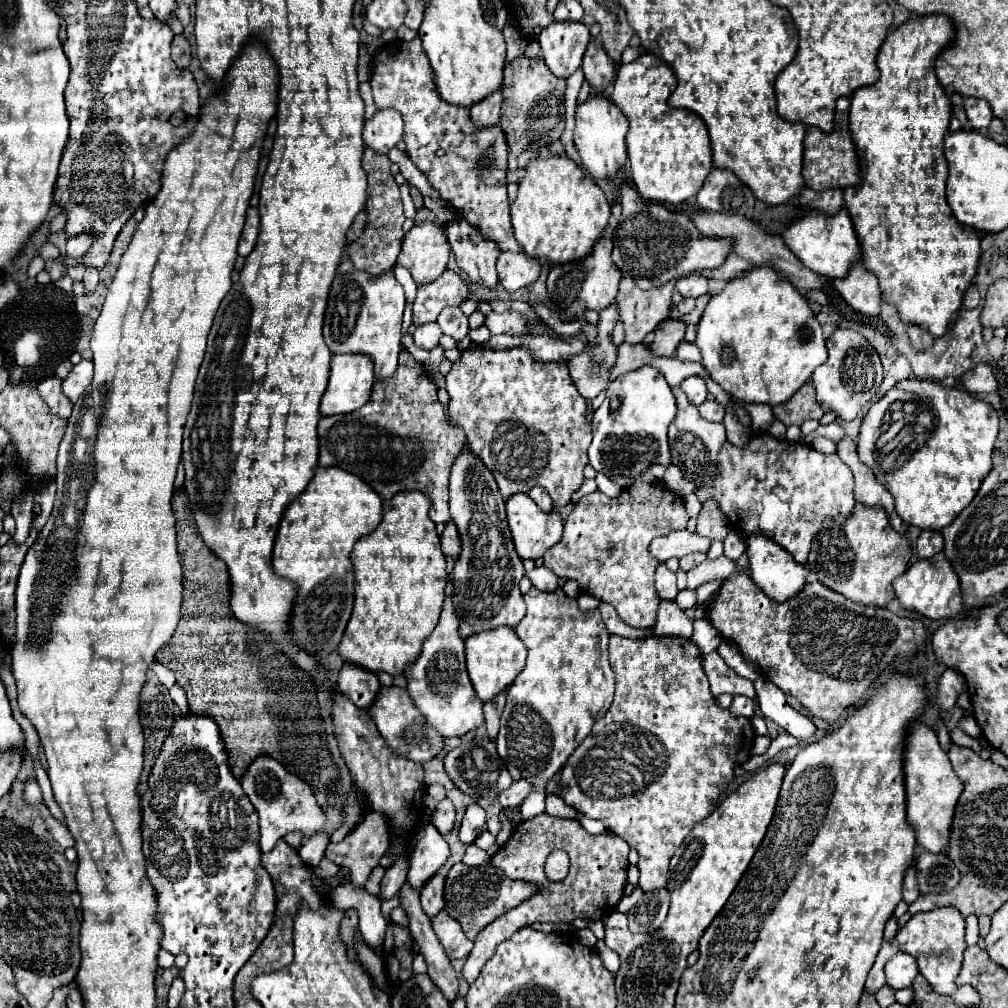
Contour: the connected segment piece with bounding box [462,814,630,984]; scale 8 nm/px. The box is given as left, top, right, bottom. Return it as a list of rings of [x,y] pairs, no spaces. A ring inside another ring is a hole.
[[[540,814],[532,820],[520,822],[512,838],[496,852],[496,856],[492,858],[492,864],[504,870],[504,874],[510,878],[536,882],[540,886],[540,892],[534,894],[530,900],[524,900],[518,908],[512,908],[510,912],[502,914],[498,920],[488,924],[478,934],[478,938],[474,940],[474,948],[462,968],[462,978],[468,984],[472,984],[478,978],[482,966],[494,954],[494,948],[502,940],[508,940],[518,928],[530,926],[534,922],[572,922],[576,918],[600,920],[612,914],[618,900],[624,894],[628,852],[630,852],[630,846],[620,836],[612,832],[592,836],[586,830],[582,830],[578,820],[564,820],[550,814]],[[556,848],[566,850],[570,856],[570,872],[562,882],[550,882],[544,874],[544,862],[548,854]]]

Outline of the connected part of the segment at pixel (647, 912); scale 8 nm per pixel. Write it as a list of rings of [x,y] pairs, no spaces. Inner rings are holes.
[[[660,888],[654,892],[644,892],[640,902],[628,912],[630,930],[640,932],[652,932],[656,930],[668,914],[670,908],[670,892],[668,888]]]

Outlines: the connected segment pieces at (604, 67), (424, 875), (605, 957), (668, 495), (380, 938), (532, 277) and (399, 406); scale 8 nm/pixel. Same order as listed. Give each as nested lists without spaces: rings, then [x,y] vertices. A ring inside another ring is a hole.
[[[594,38],[590,40],[590,44],[586,48],[586,54],[582,60],[582,70],[584,70],[586,80],[592,86],[592,92],[596,92],[596,94],[602,94],[616,76],[614,62],[608,58],[606,50],[600,44],[596,44]]]
[[[428,824],[414,840],[410,850],[410,870],[406,882],[420,892],[424,884],[442,868],[446,858],[450,856],[450,848],[442,834]]]
[[[598,940],[595,948],[604,964],[604,967],[608,968],[612,974],[618,972],[618,968],[620,968],[620,958],[618,958],[618,954],[616,954],[614,950],[610,950],[603,940]]]
[[[664,482],[632,484],[622,488],[616,498],[596,490],[576,502],[566,518],[562,540],[544,554],[544,566],[558,578],[578,580],[582,592],[612,604],[626,624],[650,628],[656,624],[660,606],[654,584],[654,572],[660,560],[650,554],[650,542],[674,530],[684,530],[686,522],[684,498],[666,488]]]
[[[344,882],[330,892],[330,900],[338,910],[354,908],[358,912],[360,932],[372,948],[384,944],[388,920],[382,916],[380,900],[376,896],[368,894],[364,888],[354,888],[352,882]]]
[[[502,252],[498,258],[498,276],[508,292],[524,288],[538,280],[542,264],[526,252]]]
[[[408,350],[400,352],[394,376],[374,384],[372,396],[362,408],[350,414],[322,416],[318,436],[320,466],[338,466],[356,474],[382,498],[392,498],[406,490],[418,490],[432,502],[432,522],[446,524],[450,520],[448,476],[466,436],[460,426],[448,422],[436,396],[436,384]]]

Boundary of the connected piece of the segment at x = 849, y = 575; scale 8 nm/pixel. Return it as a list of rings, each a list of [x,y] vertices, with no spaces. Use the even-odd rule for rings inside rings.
[[[856,502],[852,516],[844,524],[840,524],[840,518],[822,522],[818,536],[812,540],[806,566],[826,588],[838,594],[866,606],[886,606],[894,600],[892,580],[908,568],[910,556],[910,542],[890,526],[886,510]]]

